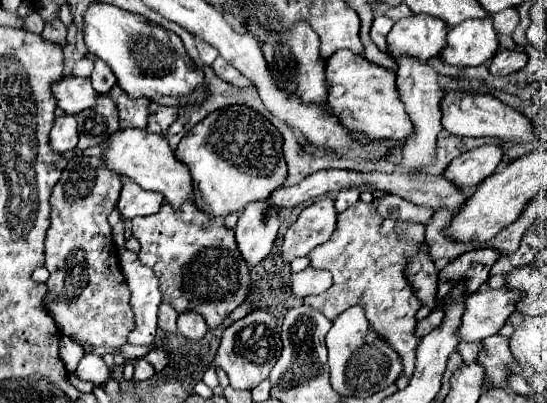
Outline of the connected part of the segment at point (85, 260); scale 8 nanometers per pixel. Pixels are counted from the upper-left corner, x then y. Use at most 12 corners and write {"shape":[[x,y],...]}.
{"shape":[[73,157],[51,197],[47,305],[65,337],[135,327],[107,215],[121,177]]}

